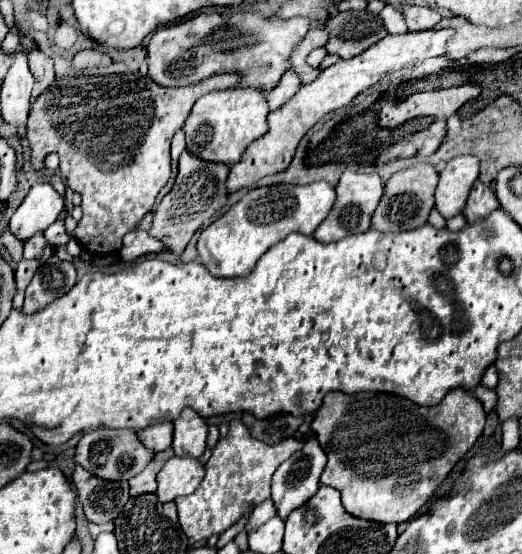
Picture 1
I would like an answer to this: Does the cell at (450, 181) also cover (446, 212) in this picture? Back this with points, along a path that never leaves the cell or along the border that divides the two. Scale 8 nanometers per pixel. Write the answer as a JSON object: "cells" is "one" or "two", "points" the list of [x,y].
{"cells":"one","points":[[451,197]]}

